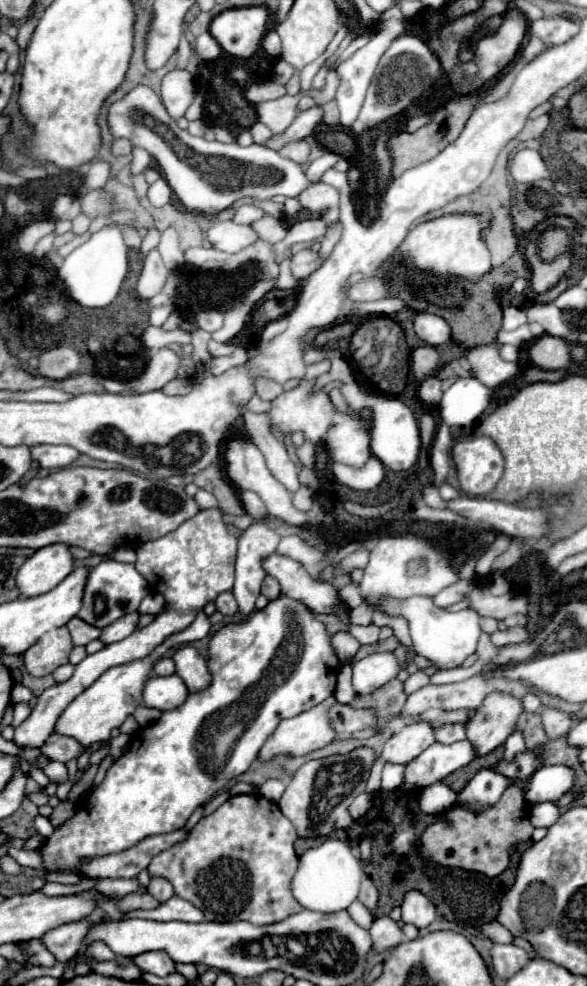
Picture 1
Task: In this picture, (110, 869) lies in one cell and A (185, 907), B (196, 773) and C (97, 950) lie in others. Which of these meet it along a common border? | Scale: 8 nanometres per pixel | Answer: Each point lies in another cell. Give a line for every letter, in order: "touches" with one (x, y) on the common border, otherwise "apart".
A: apart
B: touches (128, 848)
C: apart

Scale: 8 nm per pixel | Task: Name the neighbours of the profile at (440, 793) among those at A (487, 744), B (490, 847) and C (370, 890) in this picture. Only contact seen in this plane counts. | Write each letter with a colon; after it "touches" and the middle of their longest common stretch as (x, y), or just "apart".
A: apart
B: touches (448, 809)
C: apart

